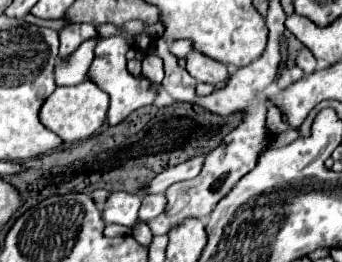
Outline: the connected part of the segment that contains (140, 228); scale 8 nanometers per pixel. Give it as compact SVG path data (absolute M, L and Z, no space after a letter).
M138 219L138 221L134 223L132 235L134 235L134 239L136 239L140 245L150 245L150 241L152 241L152 231L150 231L148 225L144 225L142 219Z

